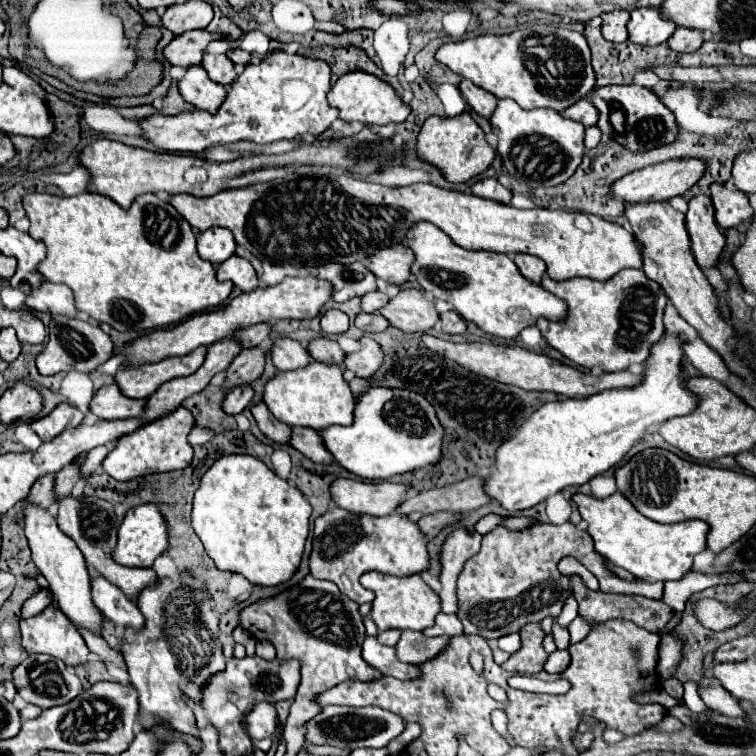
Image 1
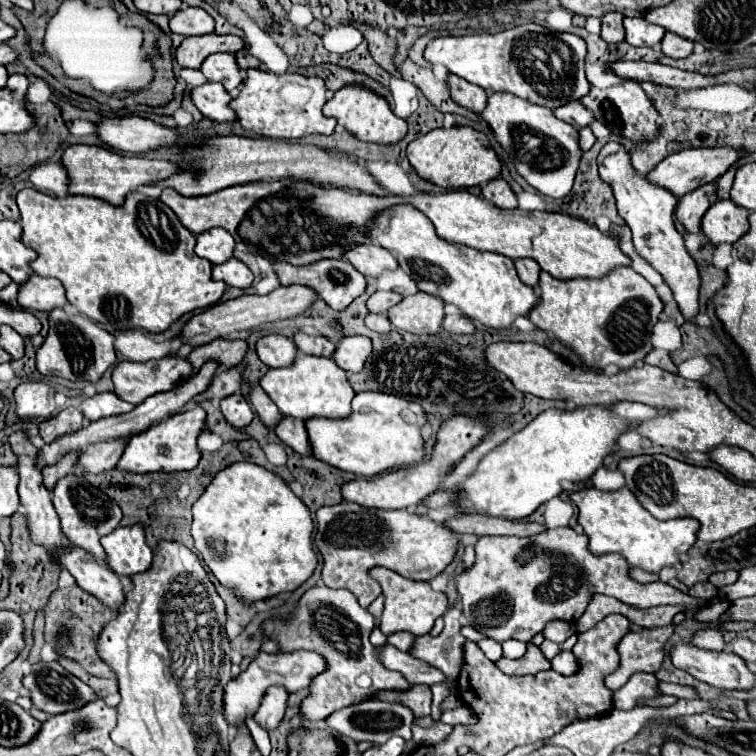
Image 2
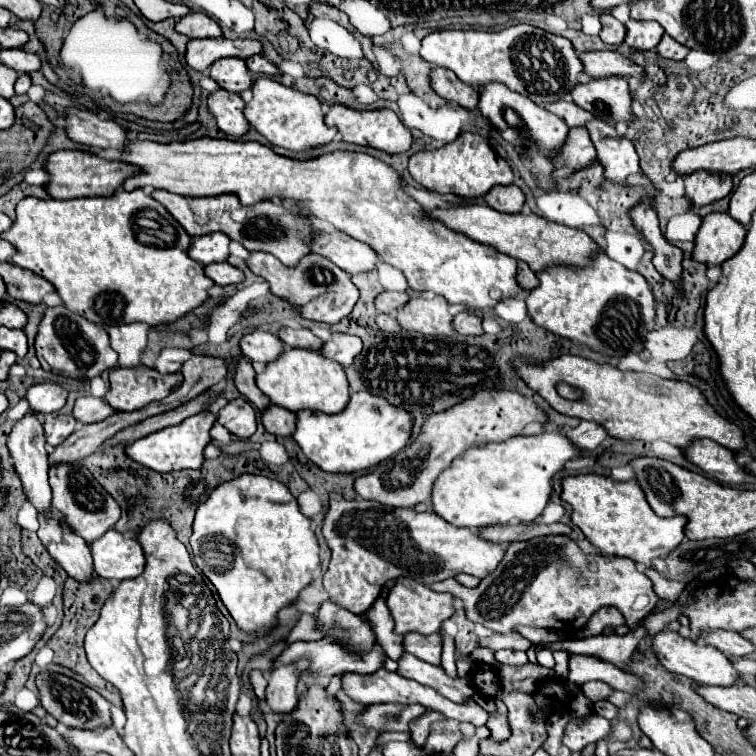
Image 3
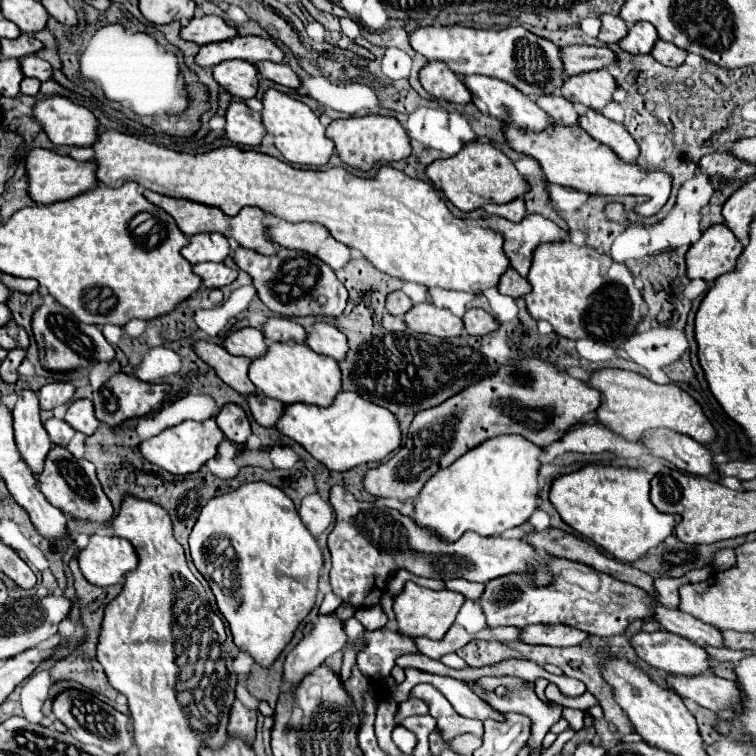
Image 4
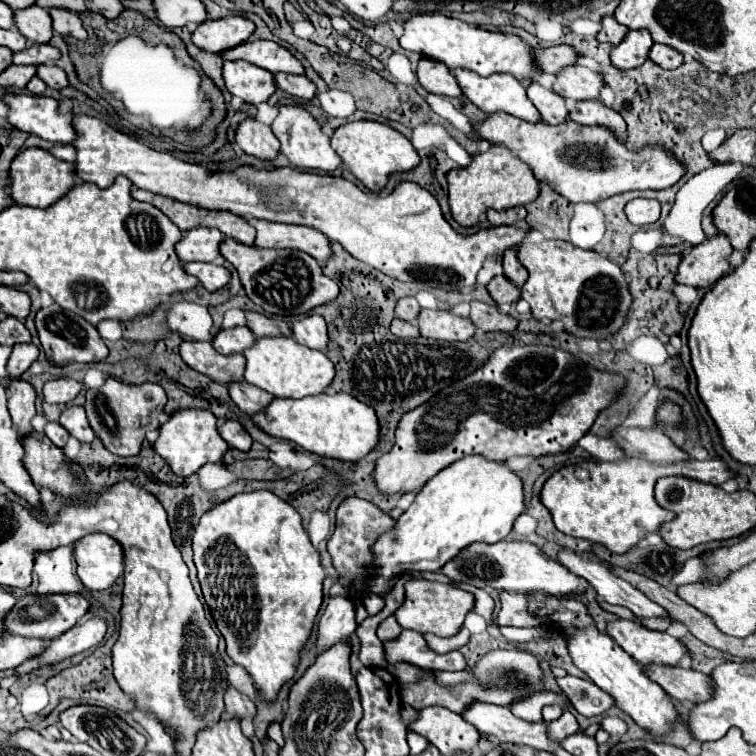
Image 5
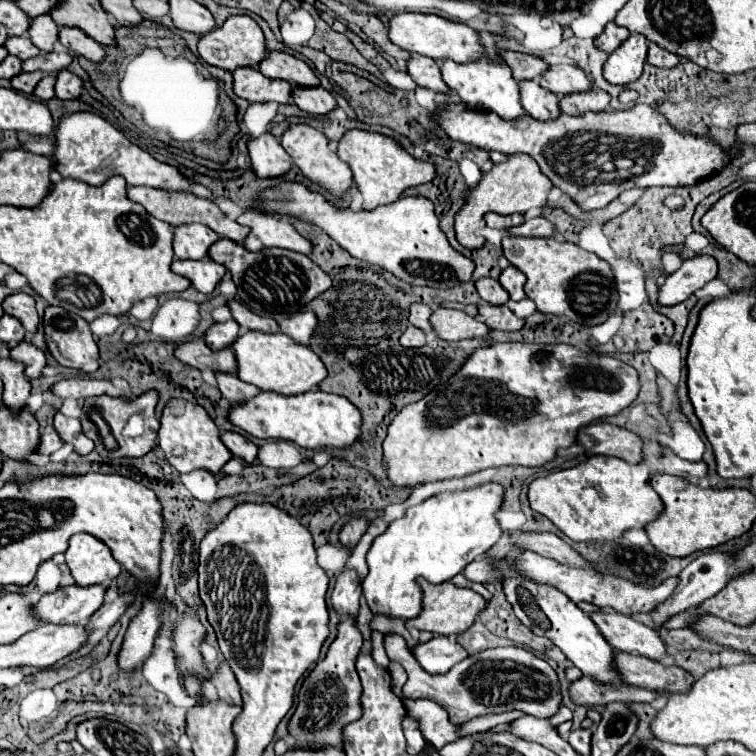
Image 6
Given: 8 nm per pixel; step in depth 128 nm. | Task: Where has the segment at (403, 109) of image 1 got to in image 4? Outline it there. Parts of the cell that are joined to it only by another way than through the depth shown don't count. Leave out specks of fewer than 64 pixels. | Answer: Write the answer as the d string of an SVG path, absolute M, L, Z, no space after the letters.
M370 114L370 116L362 116L362 118L352 116L352 118L344 118L344 120L334 120L326 128L326 136L334 142L336 154L342 158L344 164L364 170L364 172L368 172L378 162L398 162L412 154L410 138L396 118Z

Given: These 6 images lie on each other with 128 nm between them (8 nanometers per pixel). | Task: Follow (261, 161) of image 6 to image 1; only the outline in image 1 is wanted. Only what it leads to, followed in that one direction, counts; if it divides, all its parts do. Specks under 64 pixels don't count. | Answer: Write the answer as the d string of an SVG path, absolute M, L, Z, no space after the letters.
M192 66L186 70L186 76L178 84L180 94L186 102L190 102L194 108L206 110L206 112L218 112L220 104L226 98L224 86L212 82L202 66Z

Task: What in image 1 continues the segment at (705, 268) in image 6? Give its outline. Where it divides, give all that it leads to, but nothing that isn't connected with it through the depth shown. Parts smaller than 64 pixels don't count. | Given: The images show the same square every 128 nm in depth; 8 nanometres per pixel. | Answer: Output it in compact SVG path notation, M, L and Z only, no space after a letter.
M712 184L710 196L712 196L714 210L716 210L714 220L716 224L720 224L722 230L736 228L744 220L752 218L754 214L754 210L750 208L748 196L744 196L744 192L740 194L738 190L728 190L724 184Z

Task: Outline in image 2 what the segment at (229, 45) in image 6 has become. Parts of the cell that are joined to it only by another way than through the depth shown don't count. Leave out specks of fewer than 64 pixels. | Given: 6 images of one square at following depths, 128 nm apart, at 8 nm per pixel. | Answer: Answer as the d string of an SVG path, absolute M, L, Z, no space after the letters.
M182 6L180 12L176 12L170 18L170 30L182 36L202 36L214 32L214 18L204 12L202 8L190 8Z

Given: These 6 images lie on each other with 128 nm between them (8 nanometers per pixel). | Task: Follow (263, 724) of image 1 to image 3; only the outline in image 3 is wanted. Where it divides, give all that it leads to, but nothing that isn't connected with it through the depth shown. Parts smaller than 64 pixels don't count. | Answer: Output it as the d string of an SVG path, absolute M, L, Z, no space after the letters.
M300 658L294 664L278 666L270 676L268 676L268 688L266 688L266 704L272 712L276 714L288 714L292 708L298 704L296 696L296 684L300 676L308 670L310 660Z

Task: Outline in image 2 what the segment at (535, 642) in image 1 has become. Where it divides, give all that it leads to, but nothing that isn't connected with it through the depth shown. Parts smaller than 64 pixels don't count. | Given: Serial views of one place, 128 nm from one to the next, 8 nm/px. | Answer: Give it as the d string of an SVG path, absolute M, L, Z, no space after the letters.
M528 644L528 652L518 658L518 660L508 660L508 658L500 658L496 662L496 666L508 674L508 676L526 676L526 674L536 674L542 670L550 670L550 662L542 656L540 648Z

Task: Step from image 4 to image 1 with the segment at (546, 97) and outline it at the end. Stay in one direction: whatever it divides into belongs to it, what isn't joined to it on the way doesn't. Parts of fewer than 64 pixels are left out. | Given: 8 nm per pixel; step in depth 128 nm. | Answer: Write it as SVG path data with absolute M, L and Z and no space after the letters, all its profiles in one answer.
M580 100L580 102L572 104L570 108L562 110L560 114L562 114L564 118L576 120L576 122L580 122L580 124L584 124L584 126L594 126L594 124L598 122L598 112L596 112L594 104L588 102L588 100Z

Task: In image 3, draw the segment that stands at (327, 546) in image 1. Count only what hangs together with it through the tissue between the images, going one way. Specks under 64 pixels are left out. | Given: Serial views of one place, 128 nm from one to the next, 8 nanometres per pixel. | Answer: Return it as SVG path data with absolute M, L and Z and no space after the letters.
M340 494L330 496L330 510L326 514L322 534L332 550L332 560L324 574L324 588L330 592L330 600L334 604L350 610L352 614L368 612L368 608L380 596L384 584L400 576L416 578L422 584L454 578L460 572L472 574L476 578L486 578L490 572L496 570L508 548L506 544L484 540L476 530L452 528L446 520L440 520L440 516L436 516L434 512L418 514L412 508L392 508L364 498L344 500Z

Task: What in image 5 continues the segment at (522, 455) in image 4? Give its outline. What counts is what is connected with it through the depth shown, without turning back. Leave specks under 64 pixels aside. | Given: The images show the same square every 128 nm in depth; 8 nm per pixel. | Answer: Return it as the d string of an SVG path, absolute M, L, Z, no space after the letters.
M468 456L458 460L456 464L444 468L438 472L416 496L412 506L398 518L396 528L390 530L388 534L382 534L376 544L370 548L372 550L372 580L366 586L368 592L386 596L392 592L390 580L402 574L412 574L412 572L438 572L446 562L456 558L464 548L468 548L474 542L500 542L504 540L516 516L524 508L524 494L522 494L522 480L512 474L504 462L488 462L482 456Z

